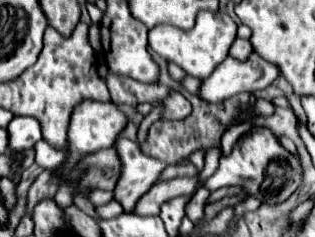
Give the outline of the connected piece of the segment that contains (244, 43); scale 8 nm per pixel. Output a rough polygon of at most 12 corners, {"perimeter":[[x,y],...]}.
{"perimeter":[[235,38],[231,56],[237,60],[247,60],[253,52],[249,40]]}

